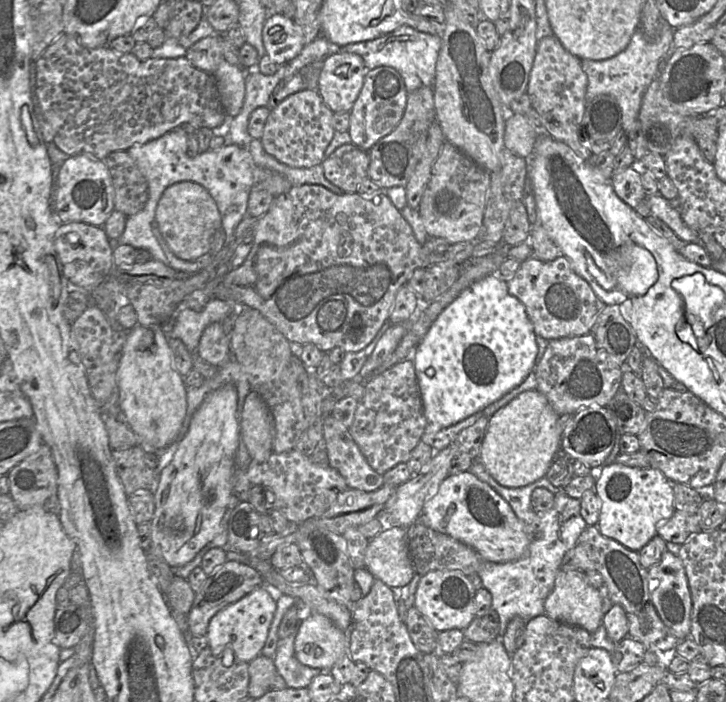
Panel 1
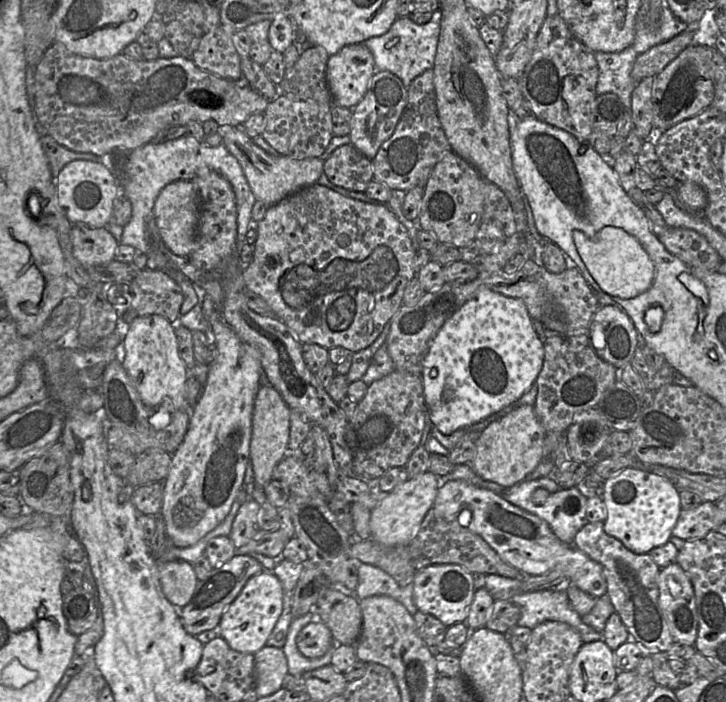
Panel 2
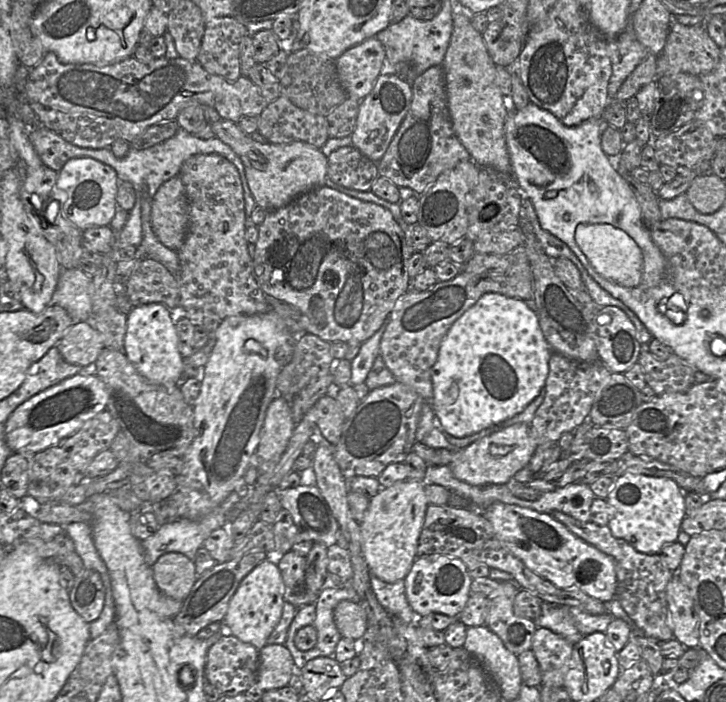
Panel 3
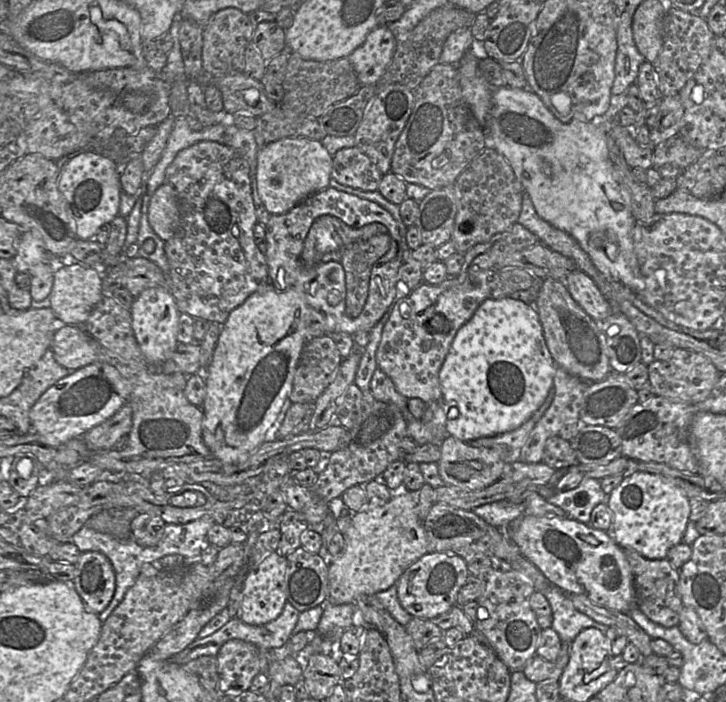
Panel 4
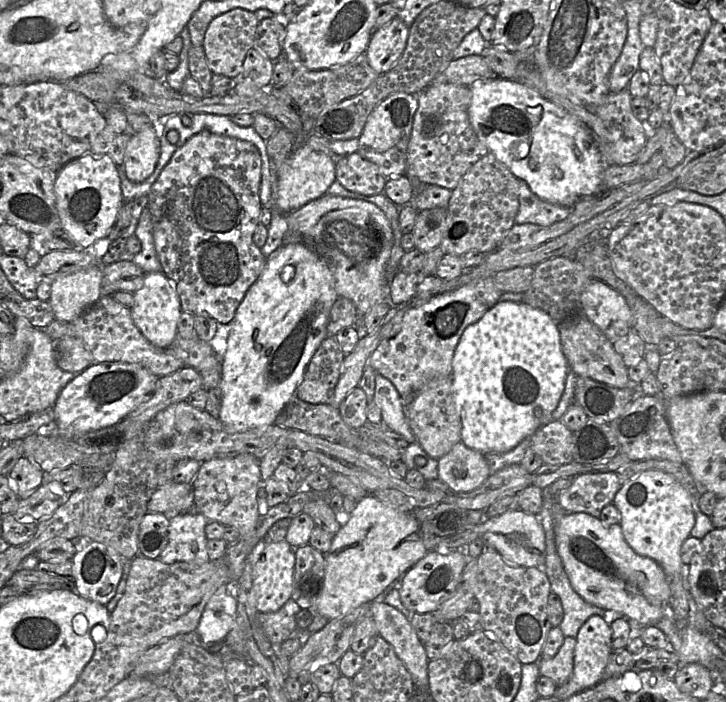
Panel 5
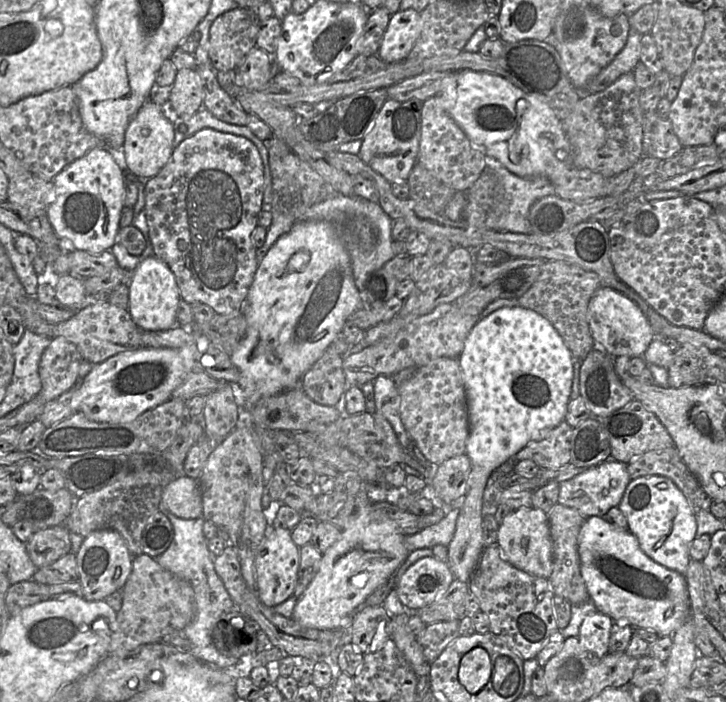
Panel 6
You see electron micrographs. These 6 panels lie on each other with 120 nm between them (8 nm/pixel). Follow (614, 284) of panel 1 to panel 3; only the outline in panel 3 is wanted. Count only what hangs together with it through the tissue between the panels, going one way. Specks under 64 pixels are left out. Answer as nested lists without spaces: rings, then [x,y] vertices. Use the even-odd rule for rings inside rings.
[[[608,223],[579,224],[575,241],[593,268],[604,278],[624,287],[636,287],[643,271],[642,252],[635,241],[623,230]]]

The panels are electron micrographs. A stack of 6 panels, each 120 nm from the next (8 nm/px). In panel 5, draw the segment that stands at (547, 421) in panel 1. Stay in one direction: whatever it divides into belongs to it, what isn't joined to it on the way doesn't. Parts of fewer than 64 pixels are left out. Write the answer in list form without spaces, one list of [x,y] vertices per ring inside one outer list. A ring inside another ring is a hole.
[[[456,443],[452,449],[438,459],[438,479],[456,492],[470,492],[480,487],[490,475],[484,454],[468,448],[464,443]]]

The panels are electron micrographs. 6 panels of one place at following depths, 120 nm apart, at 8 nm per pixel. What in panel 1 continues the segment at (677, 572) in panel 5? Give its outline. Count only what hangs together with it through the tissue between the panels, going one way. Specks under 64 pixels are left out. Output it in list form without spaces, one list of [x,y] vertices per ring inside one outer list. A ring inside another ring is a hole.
[[[619,463],[603,466],[594,488],[602,501],[597,528],[629,550],[639,552],[657,536],[658,528],[674,513],[673,482],[655,468],[636,468]]]

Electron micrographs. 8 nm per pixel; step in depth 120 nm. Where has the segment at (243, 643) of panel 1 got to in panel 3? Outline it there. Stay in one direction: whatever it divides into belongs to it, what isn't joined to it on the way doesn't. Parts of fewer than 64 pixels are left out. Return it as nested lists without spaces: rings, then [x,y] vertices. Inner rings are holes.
[[[269,559],[259,563],[239,584],[230,600],[223,626],[242,642],[261,650],[278,624],[284,604],[284,583],[278,565]]]

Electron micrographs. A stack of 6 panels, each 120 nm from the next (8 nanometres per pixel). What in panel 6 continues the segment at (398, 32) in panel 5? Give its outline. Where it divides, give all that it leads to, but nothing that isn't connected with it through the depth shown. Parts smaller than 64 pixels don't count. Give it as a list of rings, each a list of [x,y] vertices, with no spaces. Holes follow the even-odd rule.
[[[409,8],[391,14],[377,56],[386,63],[407,58],[421,33],[421,14]]]

